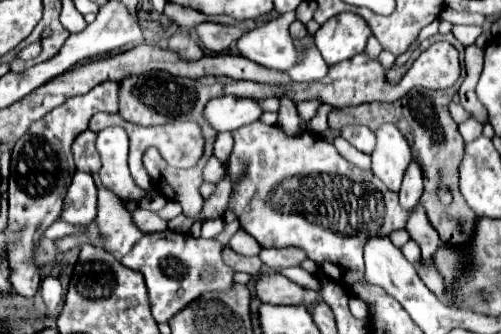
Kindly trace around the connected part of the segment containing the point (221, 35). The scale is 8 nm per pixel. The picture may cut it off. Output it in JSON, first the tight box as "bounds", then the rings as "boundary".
{"bounds":[196,22,248,52],"boundary":[[[204,22],[196,34],[202,42],[206,42],[206,50],[210,52],[224,52],[232,46],[232,42],[238,40],[238,36],[242,36],[242,32],[246,32],[248,26],[246,22],[240,26],[224,26],[224,24],[214,24],[214,22]]]}

